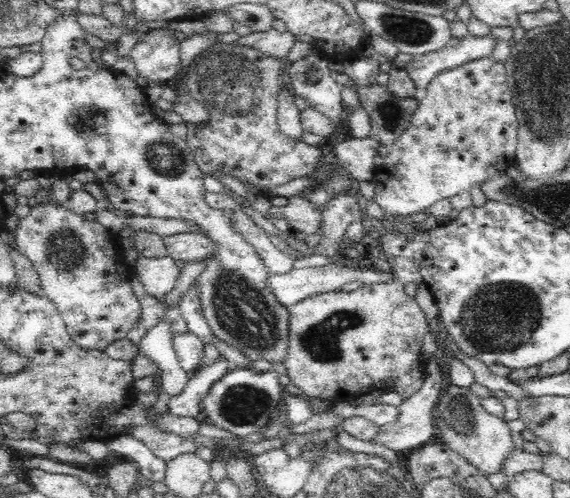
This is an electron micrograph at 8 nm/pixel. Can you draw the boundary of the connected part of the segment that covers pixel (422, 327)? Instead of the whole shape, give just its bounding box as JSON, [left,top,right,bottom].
[283,280,433,402]

